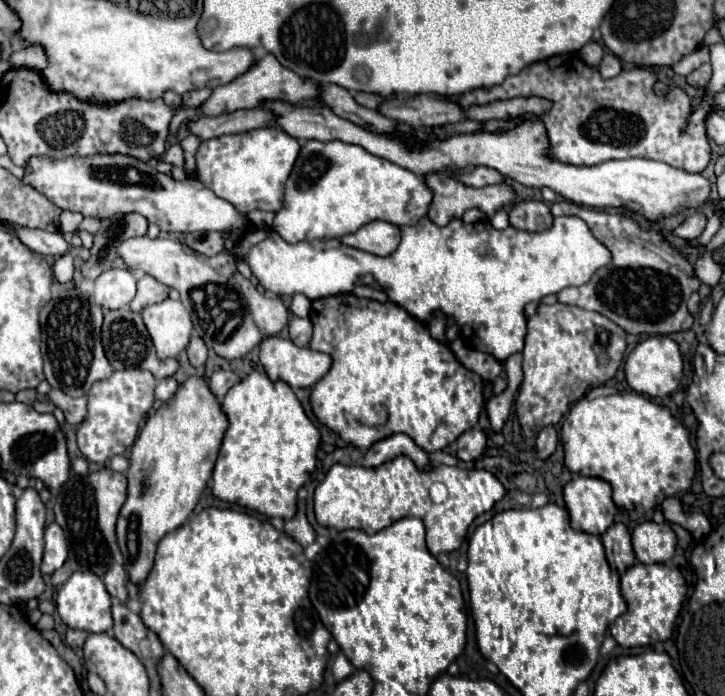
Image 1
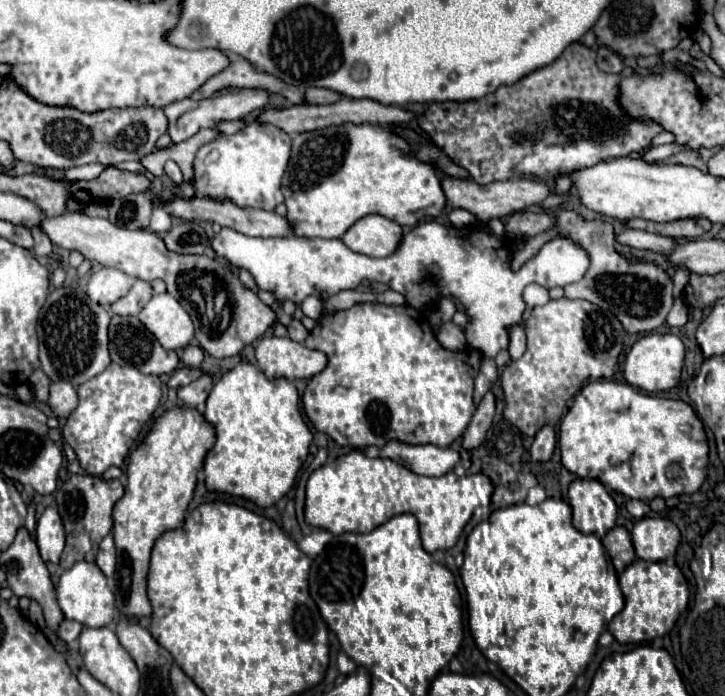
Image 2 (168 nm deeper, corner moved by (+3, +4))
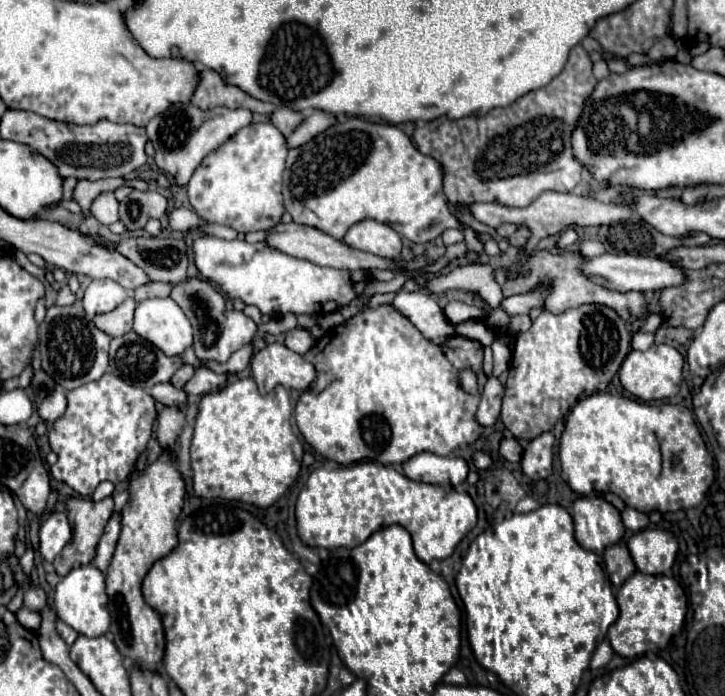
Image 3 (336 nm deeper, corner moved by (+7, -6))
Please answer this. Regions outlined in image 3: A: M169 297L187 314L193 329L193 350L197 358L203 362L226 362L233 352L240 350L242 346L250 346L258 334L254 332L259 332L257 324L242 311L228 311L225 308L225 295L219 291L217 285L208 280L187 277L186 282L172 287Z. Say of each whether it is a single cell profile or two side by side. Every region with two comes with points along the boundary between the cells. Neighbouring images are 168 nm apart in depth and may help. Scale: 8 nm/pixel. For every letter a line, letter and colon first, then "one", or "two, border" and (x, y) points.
A: one

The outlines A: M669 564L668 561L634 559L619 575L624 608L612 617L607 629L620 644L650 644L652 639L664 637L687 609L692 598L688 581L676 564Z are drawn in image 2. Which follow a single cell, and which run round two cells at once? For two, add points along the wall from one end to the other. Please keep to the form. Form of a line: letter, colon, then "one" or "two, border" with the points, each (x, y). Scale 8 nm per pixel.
A: one

